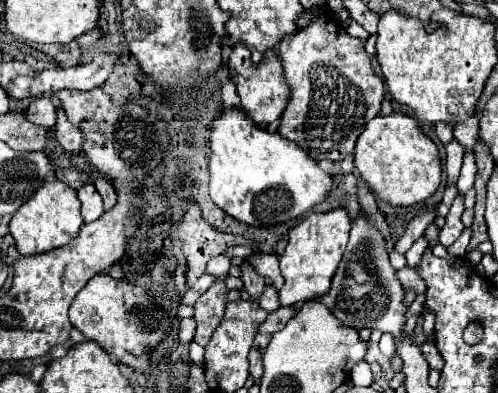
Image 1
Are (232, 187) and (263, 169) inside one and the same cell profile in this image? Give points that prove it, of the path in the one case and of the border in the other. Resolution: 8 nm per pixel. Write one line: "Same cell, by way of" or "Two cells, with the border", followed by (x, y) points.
Same cell, by way of (247, 181)

